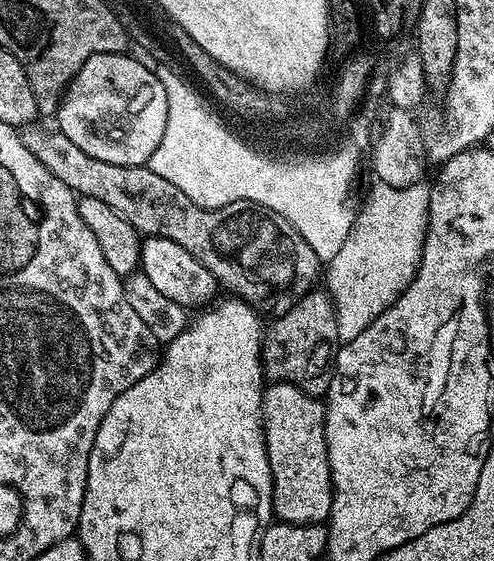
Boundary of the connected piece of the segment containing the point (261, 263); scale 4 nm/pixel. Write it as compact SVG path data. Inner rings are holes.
M27 128L22 131L25 148L29 148L29 152L33 152L33 156L37 156L37 160L41 160L41 164L45 164L45 168L49 168L49 172L53 172L53 176L57 176L57 180L61 180L76 196L101 200L101 204L109 204L109 208L113 208L113 212L117 212L121 220L129 220L129 224L133 224L133 228L138 230L140 235L173 240L173 244L185 248L189 256L193 256L196 262L201 263L203 269L211 273L216 283L222 289L223 286L227 289L224 291L228 295L239 298L242 302L248 302L260 315L283 315L293 308L297 296L311 293L318 283L315 281L318 278L320 281L319 257L314 254L312 248L309 248L309 244L302 239L296 228L286 223L285 218L273 222L271 218L264 218L255 211L244 211L237 203L225 204L216 210L206 210L198 207L193 200L189 200L189 197L185 196L176 185L169 184L169 181L162 176L157 176L147 164L142 166L109 164L105 160L97 160L81 152L81 148L77 148L77 144L73 144L69 136L59 133L58 129L35 129Z

